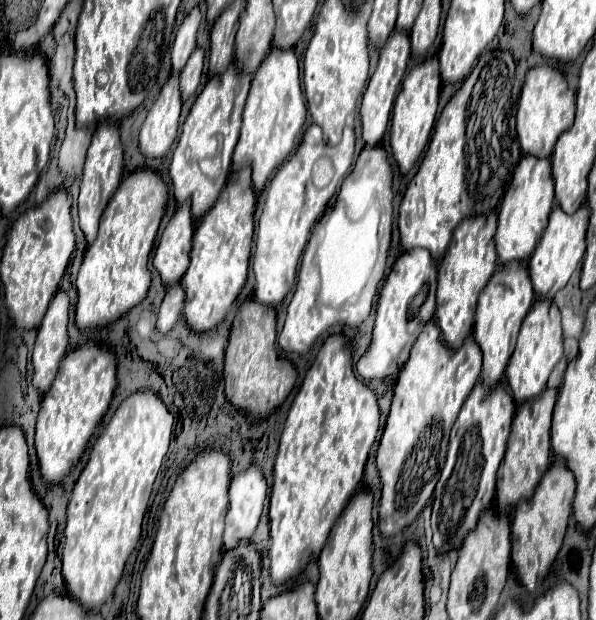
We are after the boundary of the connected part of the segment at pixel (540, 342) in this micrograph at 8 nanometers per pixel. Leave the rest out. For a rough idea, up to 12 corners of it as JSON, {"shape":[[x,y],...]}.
{"shape":[[535,300],[505,376],[515,402],[537,398],[563,354],[561,318]]}

